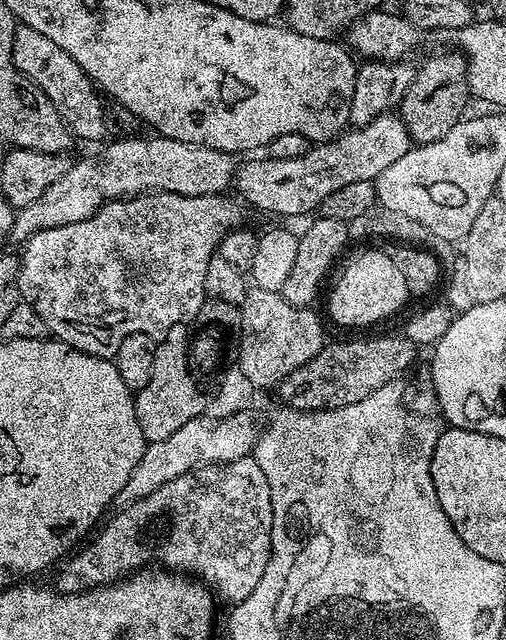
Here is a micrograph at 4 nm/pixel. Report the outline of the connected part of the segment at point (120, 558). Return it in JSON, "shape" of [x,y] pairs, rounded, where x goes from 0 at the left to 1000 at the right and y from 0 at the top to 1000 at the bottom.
{"shape":[[[486,714],[455,723],[411,723],[330,752],[330,758],[314,758],[306,770],[291,770],[291,777],[225,797],[206,813],[208,825],[200,831],[194,828],[158,859],[134,869],[136,881],[123,889],[109,917],[130,930],[150,930],[180,917],[202,917],[249,895],[316,883],[344,895],[387,902],[435,941],[439,936],[451,945],[466,945],[490,933],[496,920],[504,920],[520,889],[528,886],[538,819],[536,758],[528,758],[528,745],[520,733],[512,733],[506,717]]]}

